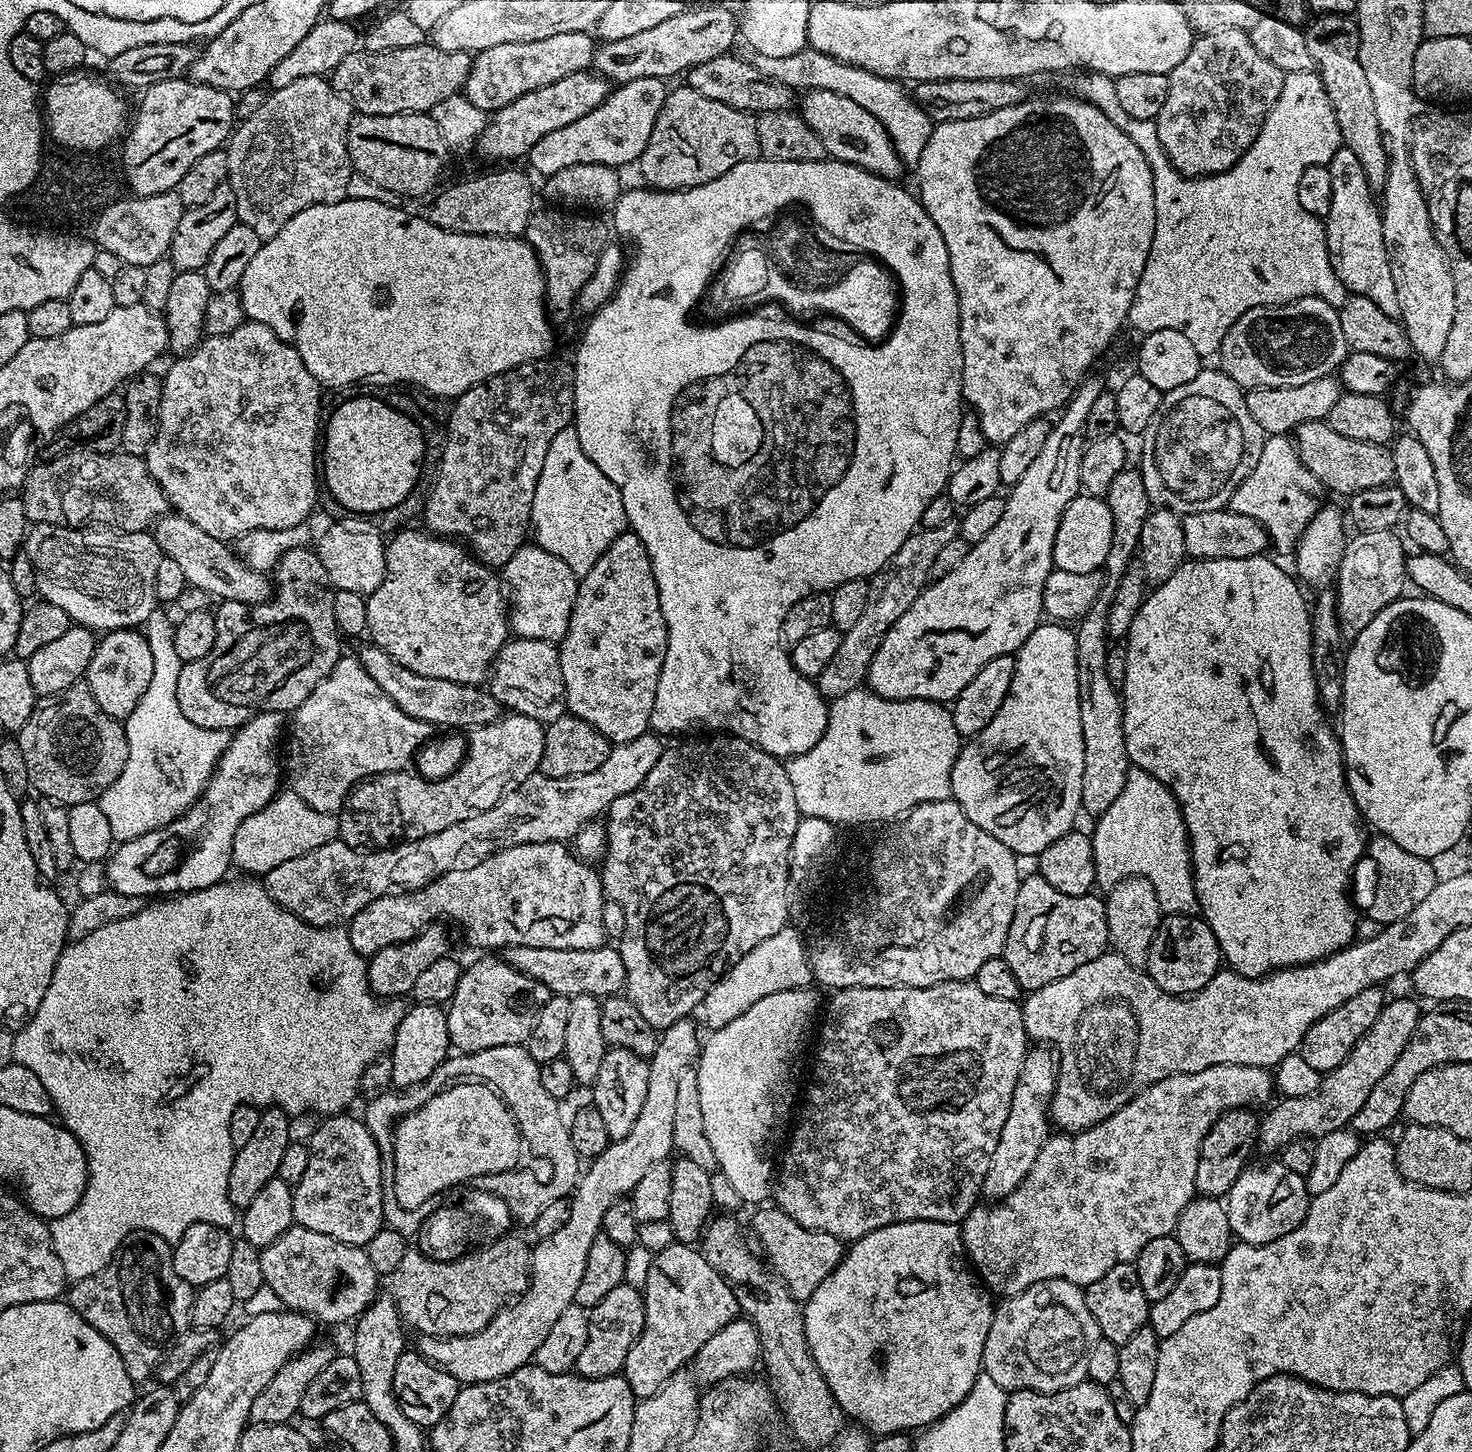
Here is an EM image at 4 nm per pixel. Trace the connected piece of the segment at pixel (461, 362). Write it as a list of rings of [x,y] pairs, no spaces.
[[[342,200],[338,205],[338,210],[317,210],[307,208],[302,210],[302,214],[294,214],[294,218],[290,218],[290,222],[286,222],[286,226],[282,226],[282,230],[278,230],[278,234],[274,238],[263,241],[258,250],[258,254],[254,254],[254,259],[250,261],[250,266],[246,266],[246,274],[242,274],[242,282],[239,286],[239,294],[242,298],[242,306],[244,307],[245,317],[249,321],[257,324],[265,324],[267,328],[272,328],[274,334],[280,340],[287,340],[296,345],[298,354],[302,358],[302,362],[308,365],[310,374],[314,374],[314,378],[325,389],[328,388],[344,388],[347,384],[356,384],[359,380],[385,380],[388,384],[417,384],[420,388],[425,388],[432,396],[449,396],[455,398],[460,396],[466,390],[470,390],[475,386],[477,380],[485,380],[490,378],[492,374],[502,374],[511,368],[517,368],[523,364],[530,364],[534,360],[543,360],[549,355],[548,352],[552,348],[552,328],[549,313],[546,311],[544,303],[544,273],[540,270],[540,260],[536,257],[536,252],[528,245],[528,241],[515,236],[483,236],[482,234],[466,234],[465,232],[444,232],[438,226],[434,226],[434,222],[430,222],[427,215],[420,214],[415,216],[412,212],[407,212],[407,207],[386,206],[382,202],[374,202],[373,200]]]

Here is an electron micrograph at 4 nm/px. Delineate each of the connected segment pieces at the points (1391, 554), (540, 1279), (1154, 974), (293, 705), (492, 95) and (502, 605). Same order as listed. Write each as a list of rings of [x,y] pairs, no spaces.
[[[1370,530],[1356,532],[1345,543],[1344,553],[1340,559],[1340,567],[1334,573],[1334,591],[1336,593],[1336,613],[1340,619],[1340,629],[1345,641],[1356,639],[1366,626],[1386,606],[1396,603],[1405,595],[1408,580],[1408,561],[1406,559],[1406,544],[1395,531]]]
[[[692,1018],[679,1020],[674,1026],[663,1029],[654,1054],[648,1060],[650,1082],[646,1085],[646,1099],[642,1101],[642,1110],[634,1127],[626,1138],[611,1141],[608,1148],[583,1169],[568,1200],[570,1218],[566,1218],[566,1223],[555,1234],[535,1241],[536,1248],[534,1244],[531,1249],[532,1275],[528,1278],[528,1289],[474,1334],[419,1337],[420,1355],[433,1360],[461,1385],[509,1376],[535,1357],[538,1346],[542,1346],[562,1310],[576,1303],[578,1286],[586,1270],[586,1254],[590,1254],[594,1238],[602,1234],[602,1218],[606,1218],[606,1210],[610,1210],[616,1200],[627,1197],[654,1162],[668,1160],[673,1155],[678,1080],[684,1071],[697,1063],[702,1047],[702,1036],[696,1033],[694,1021]]]
[[[1168,914],[1161,919],[1153,941],[1150,943],[1148,962],[1146,971],[1153,982],[1164,992],[1169,992],[1172,996],[1190,996],[1194,992],[1200,992],[1214,978],[1214,974],[1221,971],[1222,957],[1218,938],[1214,938],[1214,930],[1196,914],[1183,916],[1182,914]]]
[[[311,547],[292,548],[287,554],[287,563],[288,588],[277,587],[272,599],[264,604],[249,606],[233,600],[223,601],[219,605],[220,609],[215,609],[214,612],[216,617],[216,637],[210,654],[206,654],[206,658],[201,660],[181,663],[180,673],[178,674],[178,706],[182,706],[182,714],[186,718],[190,718],[190,722],[194,722],[194,726],[213,728],[214,730],[235,730],[240,725],[245,724],[251,716],[257,716],[259,712],[291,714],[296,711],[298,706],[302,706],[302,702],[306,702],[306,698],[310,698],[310,690],[314,690],[314,686],[318,686],[318,682],[322,682],[322,678],[326,678],[330,674],[330,670],[334,670],[334,666],[340,660],[342,637],[334,622],[334,598],[332,597],[334,589],[328,582],[326,569],[322,567],[318,554]]]
[[[591,31],[554,34],[550,38],[538,38],[538,42],[502,42],[502,46],[490,46],[490,50],[482,50],[473,55],[470,74],[466,78],[462,93],[483,112],[487,114],[497,112],[502,106],[514,102],[514,98],[530,94],[530,90],[542,90],[542,86],[550,86],[570,74],[589,71],[597,47],[598,41]]]
[[[408,526],[395,533],[387,541],[384,553],[386,575],[378,590],[367,597],[367,635],[371,643],[386,650],[386,654],[390,654],[394,662],[406,666],[406,670],[414,670],[414,674],[422,674],[426,678],[442,678],[446,682],[483,685],[500,647],[510,639],[510,604],[501,577],[476,559],[463,543],[427,530],[419,532],[416,526]]]

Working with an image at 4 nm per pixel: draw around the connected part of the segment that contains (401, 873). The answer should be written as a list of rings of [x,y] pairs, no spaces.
[[[645,734],[634,738],[625,744],[615,745],[609,751],[606,762],[598,766],[598,770],[590,770],[590,774],[574,774],[574,778],[550,778],[539,774],[526,778],[518,787],[507,792],[490,810],[482,810],[470,818],[462,818],[462,822],[454,822],[454,826],[446,826],[446,830],[438,830],[438,834],[430,834],[426,838],[417,840],[405,839],[396,842],[393,848],[380,848],[377,852],[364,852],[363,847],[351,848],[342,843],[339,838],[301,857],[291,858],[280,866],[262,876],[262,883],[274,902],[285,908],[290,914],[302,918],[307,924],[315,928],[330,928],[343,925],[352,920],[358,910],[370,906],[374,898],[387,896],[389,892],[421,888],[434,882],[442,874],[461,867],[462,862],[471,858],[473,861],[483,860],[510,846],[522,846],[534,842],[568,842],[575,837],[576,831],[583,824],[603,817],[614,802],[614,798],[622,798],[622,794],[630,794],[654,770],[654,762],[663,754],[666,747],[665,741],[656,734]]]

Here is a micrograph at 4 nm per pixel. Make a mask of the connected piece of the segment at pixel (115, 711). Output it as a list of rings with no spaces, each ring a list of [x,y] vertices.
[[[116,628],[97,639],[94,658],[90,658],[86,673],[86,683],[98,706],[102,706],[106,714],[123,721],[132,713],[134,706],[138,706],[138,698],[146,694],[150,674],[154,674],[154,654],[150,654],[147,635],[134,628]]]

